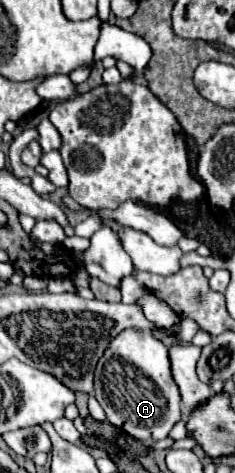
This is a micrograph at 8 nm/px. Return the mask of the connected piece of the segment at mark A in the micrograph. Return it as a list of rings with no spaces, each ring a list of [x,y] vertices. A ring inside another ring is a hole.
[[[122,330],[98,360],[94,386],[96,400],[104,408],[108,422],[136,440],[162,440],[180,420],[180,392],[172,382],[168,348],[148,332]],[[124,362],[132,366],[124,366]]]

